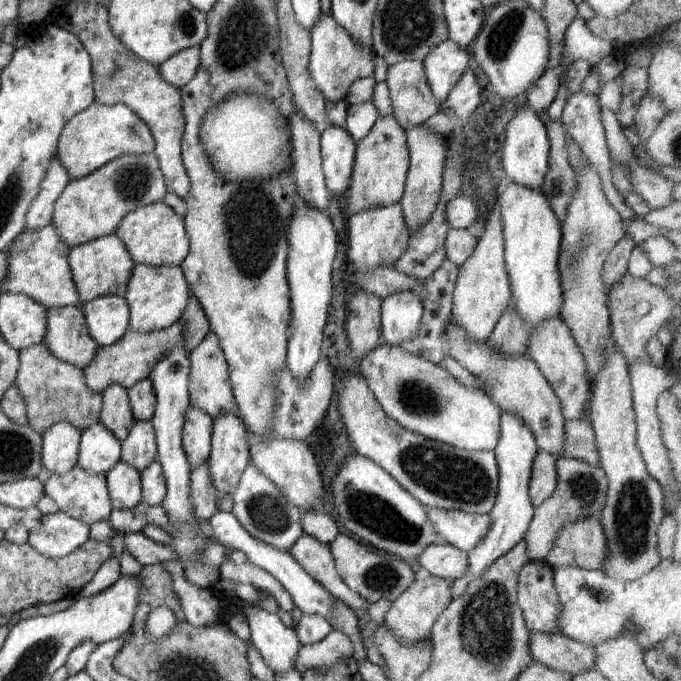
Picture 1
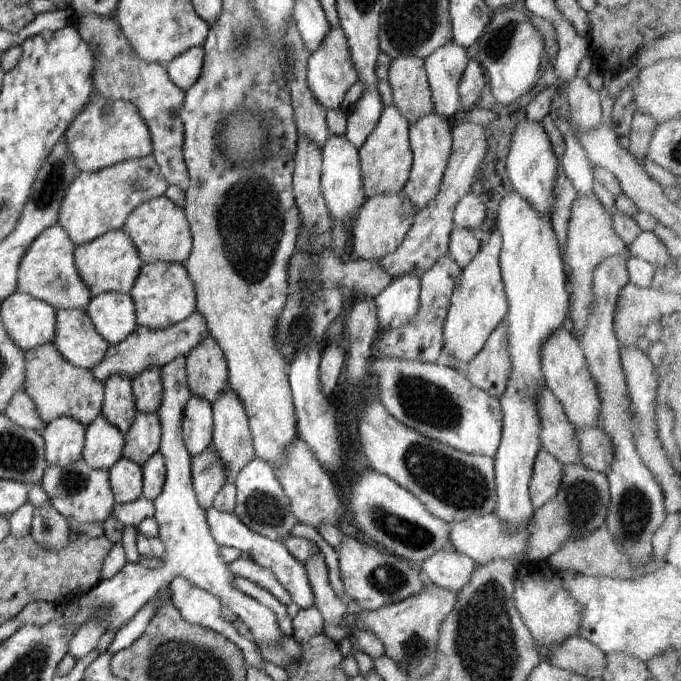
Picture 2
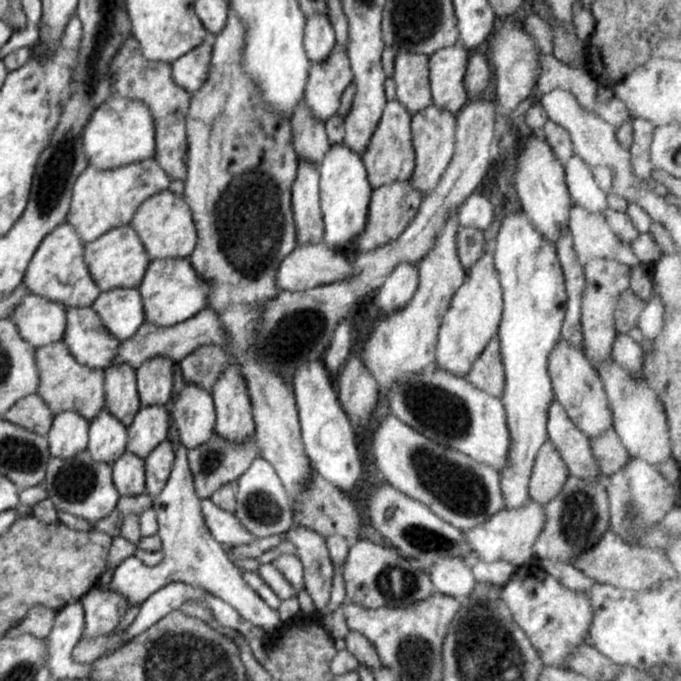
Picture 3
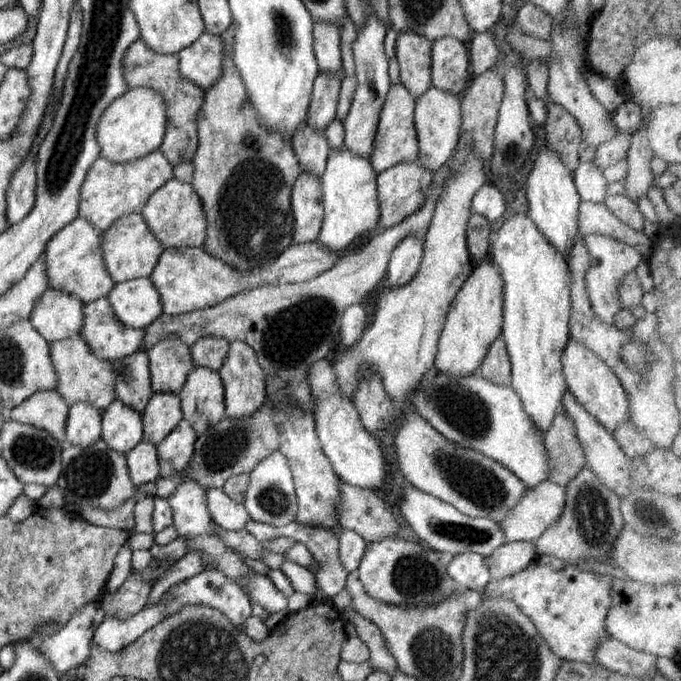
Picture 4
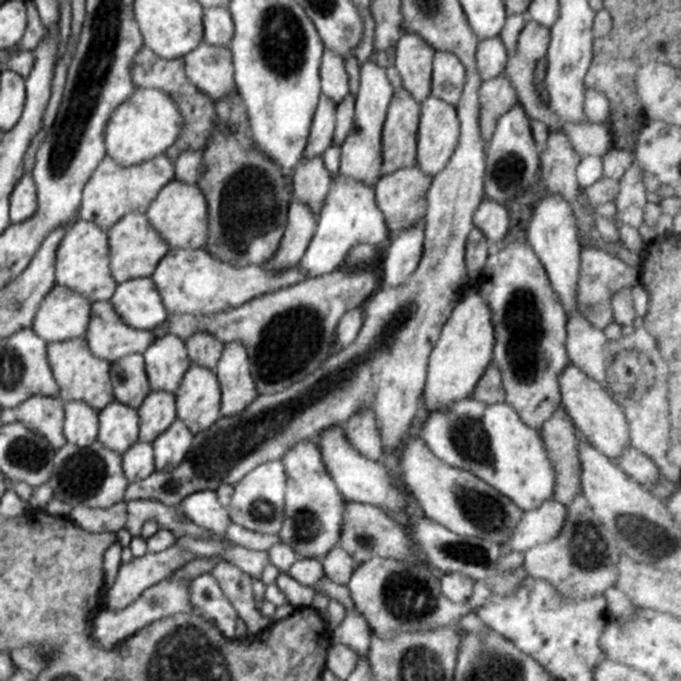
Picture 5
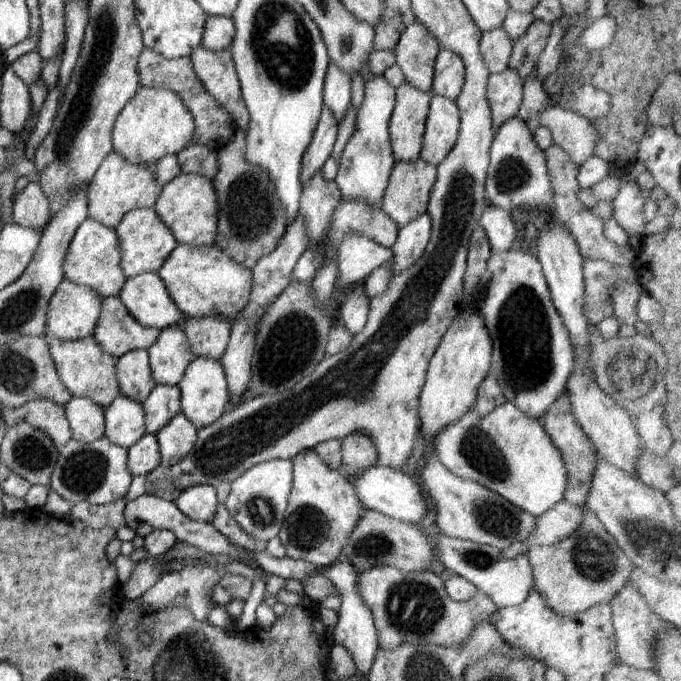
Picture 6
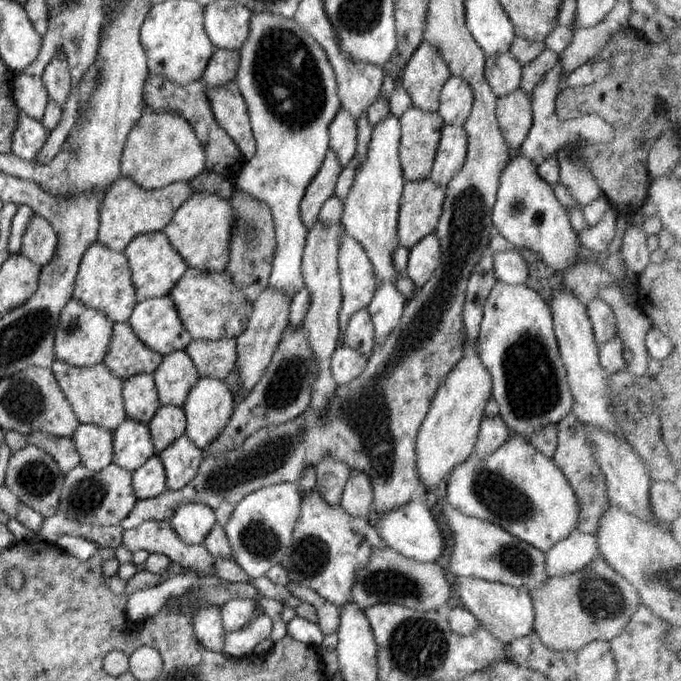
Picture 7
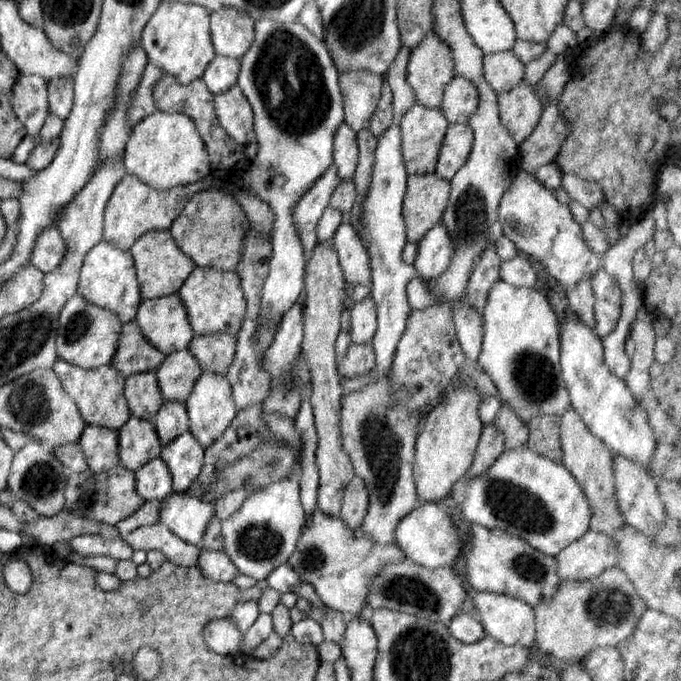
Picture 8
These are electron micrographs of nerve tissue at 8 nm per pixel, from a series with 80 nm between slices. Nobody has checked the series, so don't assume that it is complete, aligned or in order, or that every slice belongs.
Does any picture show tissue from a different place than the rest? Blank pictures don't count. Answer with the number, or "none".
none

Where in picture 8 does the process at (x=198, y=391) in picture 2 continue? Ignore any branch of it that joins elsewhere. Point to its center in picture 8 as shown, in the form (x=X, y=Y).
(x=216, y=354)

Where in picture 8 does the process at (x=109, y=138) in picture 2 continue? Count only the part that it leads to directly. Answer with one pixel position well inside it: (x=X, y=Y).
(x=164, y=150)

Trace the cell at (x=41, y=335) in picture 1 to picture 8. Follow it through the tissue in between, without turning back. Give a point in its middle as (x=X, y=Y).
(x=87, y=336)

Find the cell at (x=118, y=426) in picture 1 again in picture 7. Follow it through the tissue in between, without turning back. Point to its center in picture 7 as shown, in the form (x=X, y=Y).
(x=141, y=402)

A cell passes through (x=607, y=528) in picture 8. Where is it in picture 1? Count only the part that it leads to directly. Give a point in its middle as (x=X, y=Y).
(x=544, y=471)

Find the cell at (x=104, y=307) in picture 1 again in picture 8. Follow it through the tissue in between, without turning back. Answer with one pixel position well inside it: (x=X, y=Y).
(x=163, y=322)

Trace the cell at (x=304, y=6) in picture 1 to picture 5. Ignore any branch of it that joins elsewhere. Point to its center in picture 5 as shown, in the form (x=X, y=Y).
(x=333, y=77)

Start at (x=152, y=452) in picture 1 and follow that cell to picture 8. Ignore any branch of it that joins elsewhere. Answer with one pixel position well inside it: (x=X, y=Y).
(x=172, y=421)

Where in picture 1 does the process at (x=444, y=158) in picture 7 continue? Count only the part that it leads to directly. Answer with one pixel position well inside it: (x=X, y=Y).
(x=429, y=153)

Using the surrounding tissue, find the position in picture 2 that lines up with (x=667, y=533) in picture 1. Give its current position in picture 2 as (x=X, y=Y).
(x=667, y=533)

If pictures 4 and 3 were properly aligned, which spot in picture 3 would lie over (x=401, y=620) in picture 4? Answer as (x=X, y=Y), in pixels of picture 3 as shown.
(x=387, y=632)

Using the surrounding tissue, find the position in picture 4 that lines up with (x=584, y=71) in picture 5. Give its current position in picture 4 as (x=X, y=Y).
(x=584, y=55)

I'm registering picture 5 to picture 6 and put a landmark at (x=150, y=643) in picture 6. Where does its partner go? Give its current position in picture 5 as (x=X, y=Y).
(x=150, y=643)

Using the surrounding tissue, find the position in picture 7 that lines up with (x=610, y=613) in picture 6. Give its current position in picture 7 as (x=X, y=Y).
(x=609, y=644)

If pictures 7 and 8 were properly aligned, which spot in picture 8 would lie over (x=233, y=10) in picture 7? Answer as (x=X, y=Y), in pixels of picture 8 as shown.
(x=233, y=11)

